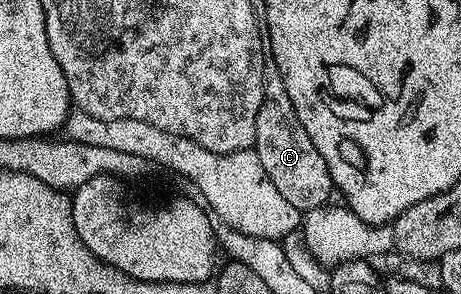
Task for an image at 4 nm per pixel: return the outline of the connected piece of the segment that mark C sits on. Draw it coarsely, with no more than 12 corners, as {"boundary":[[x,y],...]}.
{"boundary":[[264,64],[254,149],[274,188],[307,212],[334,194],[286,84]]}

